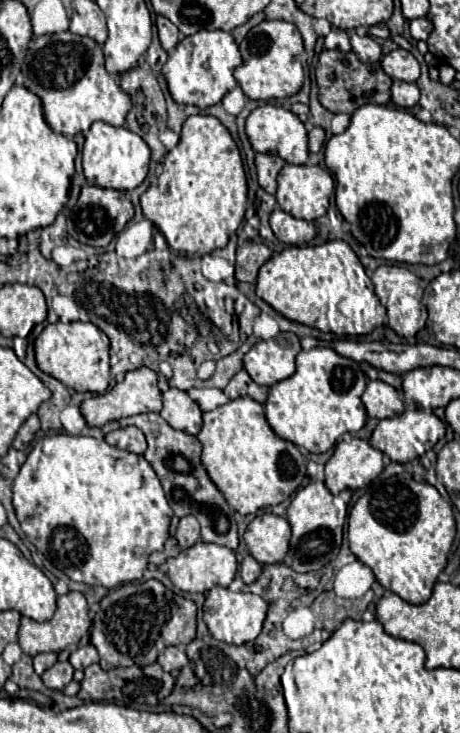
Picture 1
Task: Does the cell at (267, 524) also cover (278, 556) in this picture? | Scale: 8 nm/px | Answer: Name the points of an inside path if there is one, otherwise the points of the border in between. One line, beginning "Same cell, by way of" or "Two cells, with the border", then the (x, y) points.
Same cell, by way of (267, 540)

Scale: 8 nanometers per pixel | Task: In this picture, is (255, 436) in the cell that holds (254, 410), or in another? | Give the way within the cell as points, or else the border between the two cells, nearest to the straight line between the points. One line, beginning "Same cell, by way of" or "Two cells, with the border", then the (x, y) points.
Same cell, by way of (250, 421), (257, 432)

